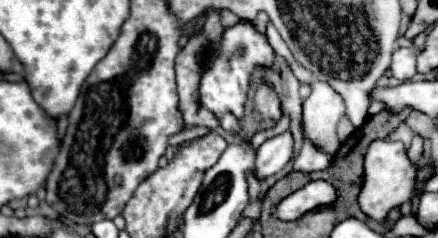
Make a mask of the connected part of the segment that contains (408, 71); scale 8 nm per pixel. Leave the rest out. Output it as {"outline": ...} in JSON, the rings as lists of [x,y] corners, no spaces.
{"outline":[[[399,48],[399,50],[393,52],[391,72],[397,80],[409,80],[417,74],[415,56],[417,56],[417,52],[413,48]]]}

